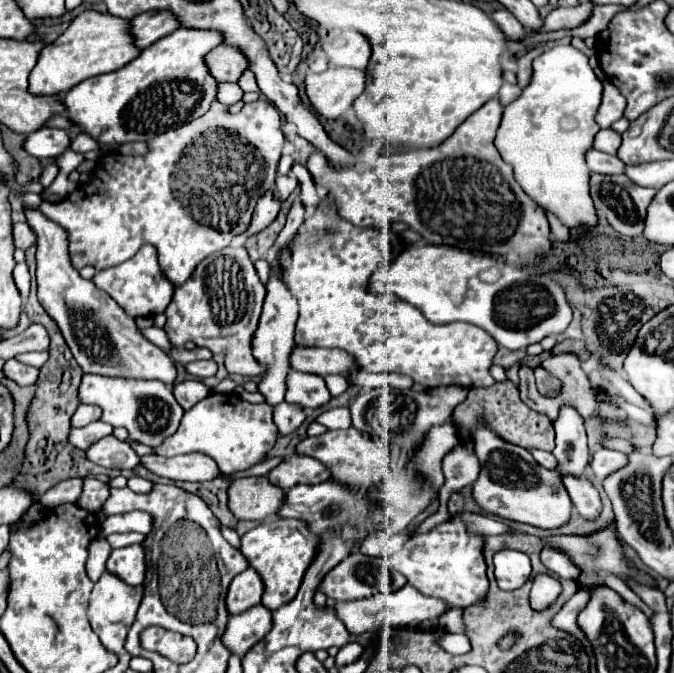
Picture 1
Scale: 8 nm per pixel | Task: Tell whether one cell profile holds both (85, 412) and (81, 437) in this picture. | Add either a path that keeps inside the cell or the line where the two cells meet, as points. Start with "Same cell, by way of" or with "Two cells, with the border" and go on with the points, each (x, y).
Two cells, with the border (72, 427), (82, 428), (83, 426), (88, 426), (89, 424), (91, 424), (91, 422), (96, 422), (97, 420), (101, 419)

